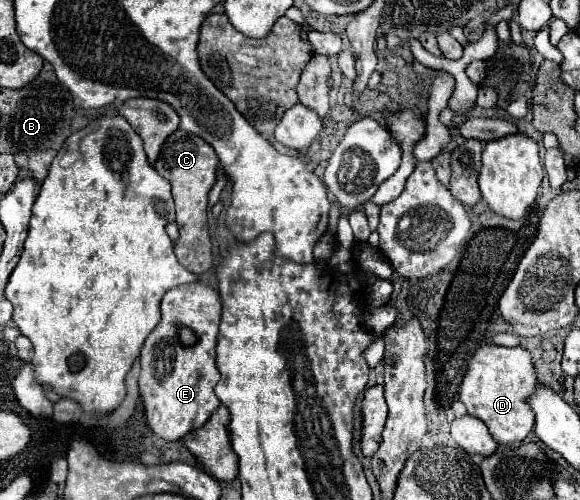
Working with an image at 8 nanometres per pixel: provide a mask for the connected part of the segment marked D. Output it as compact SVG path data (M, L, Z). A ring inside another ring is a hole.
M482 345L468 361L468 371L458 387L458 397L470 415L486 423L496 443L512 445L520 443L534 427L534 413L526 401L536 391L536 385L538 373L532 365L530 353L524 347ZM500 363L504 365L500 367Z

